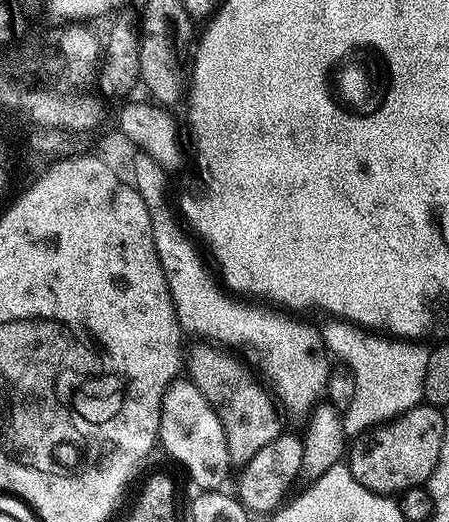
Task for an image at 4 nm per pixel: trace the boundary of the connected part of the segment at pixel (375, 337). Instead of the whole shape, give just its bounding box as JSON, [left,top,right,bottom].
[319,317,429,436]

